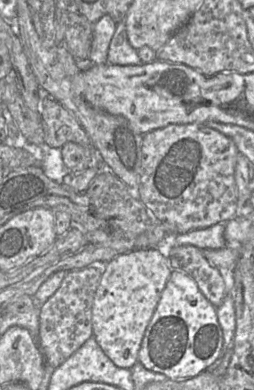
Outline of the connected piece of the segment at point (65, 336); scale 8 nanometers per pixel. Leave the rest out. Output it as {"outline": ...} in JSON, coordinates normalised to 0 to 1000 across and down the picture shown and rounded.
{"outline":[[[386,679],[268,695],[228,744],[157,785],[146,882],[181,933],[220,946],[366,862],[362,785],[398,708]]]}

